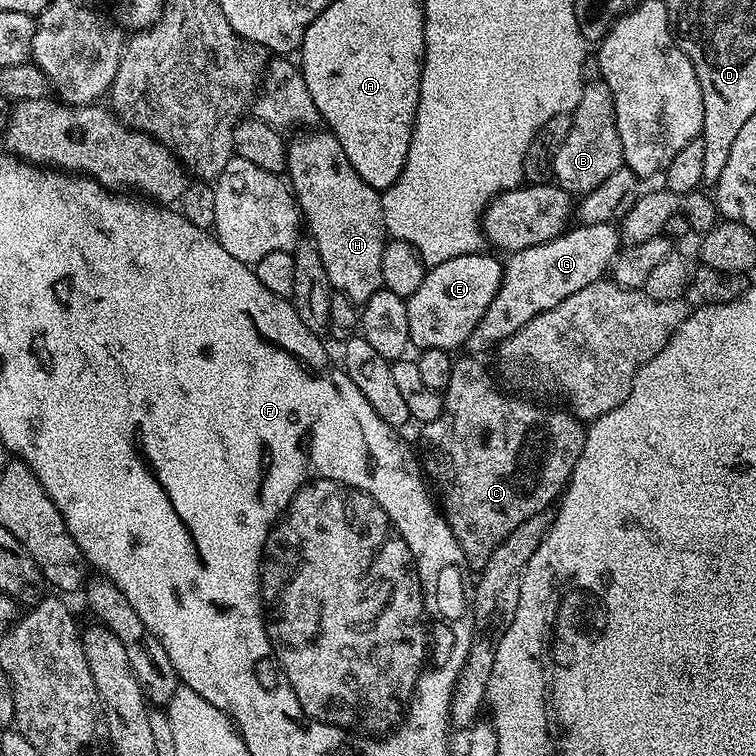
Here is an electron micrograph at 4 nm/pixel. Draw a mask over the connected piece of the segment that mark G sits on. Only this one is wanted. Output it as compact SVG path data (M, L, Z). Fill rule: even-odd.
M612 222L581 223L579 227L569 227L553 240L511 253L503 261L504 276L486 314L482 314L467 340L469 349L491 349L493 346L499 346L503 340L510 338L522 326L526 326L526 322L558 306L567 295L574 294L576 290L582 289L582 286L601 279L611 269L616 253L622 247L617 225Z

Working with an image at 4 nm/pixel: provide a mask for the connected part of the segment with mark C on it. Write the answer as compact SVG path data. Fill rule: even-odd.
M464 356L453 363L449 384L442 391L442 397L441 413L419 429L419 451L426 465L427 479L434 485L443 518L462 550L464 560L480 570L493 550L515 528L522 526L526 518L547 511L568 487L574 466L584 449L586 428L584 424L576 428L574 415L552 416L552 412L536 412L536 408L528 408L528 404L512 404L512 394L496 392L487 370L472 356Z

